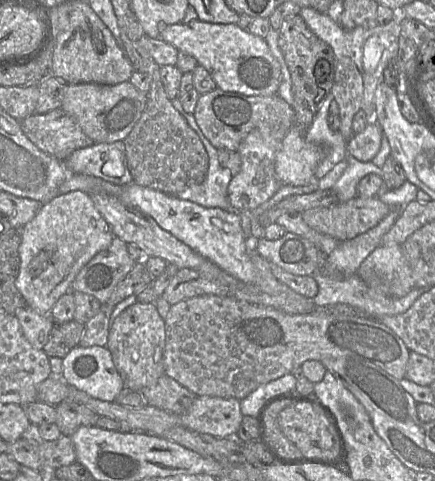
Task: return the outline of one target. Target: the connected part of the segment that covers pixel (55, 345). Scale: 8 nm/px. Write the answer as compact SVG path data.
M77 321L55 323L49 335L49 340L43 350L50 357L64 360L69 352L79 346L85 333L86 324Z

